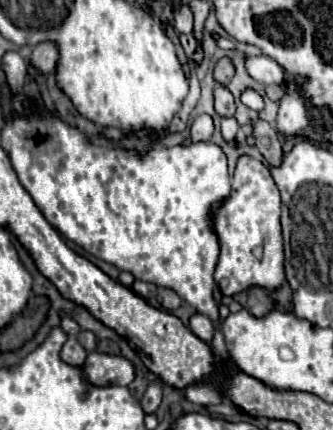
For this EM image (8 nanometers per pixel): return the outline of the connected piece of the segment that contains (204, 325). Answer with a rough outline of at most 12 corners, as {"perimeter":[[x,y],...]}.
{"perimeter":[[194,313],[190,329],[202,341],[210,341],[214,325],[208,317]]}

